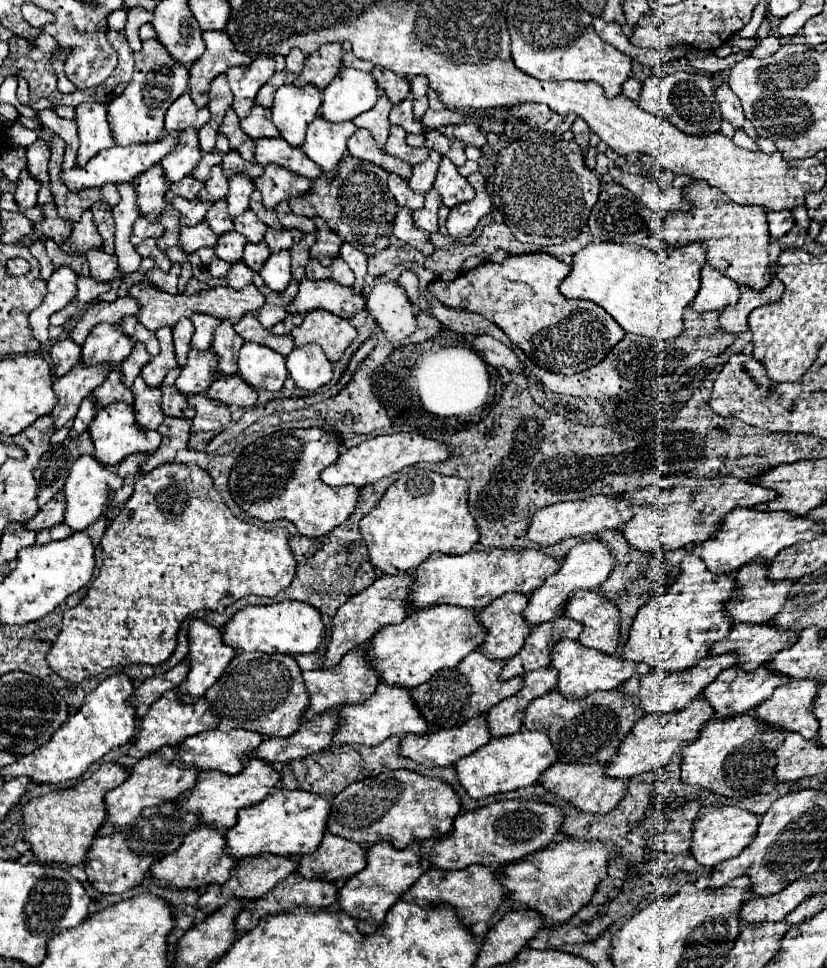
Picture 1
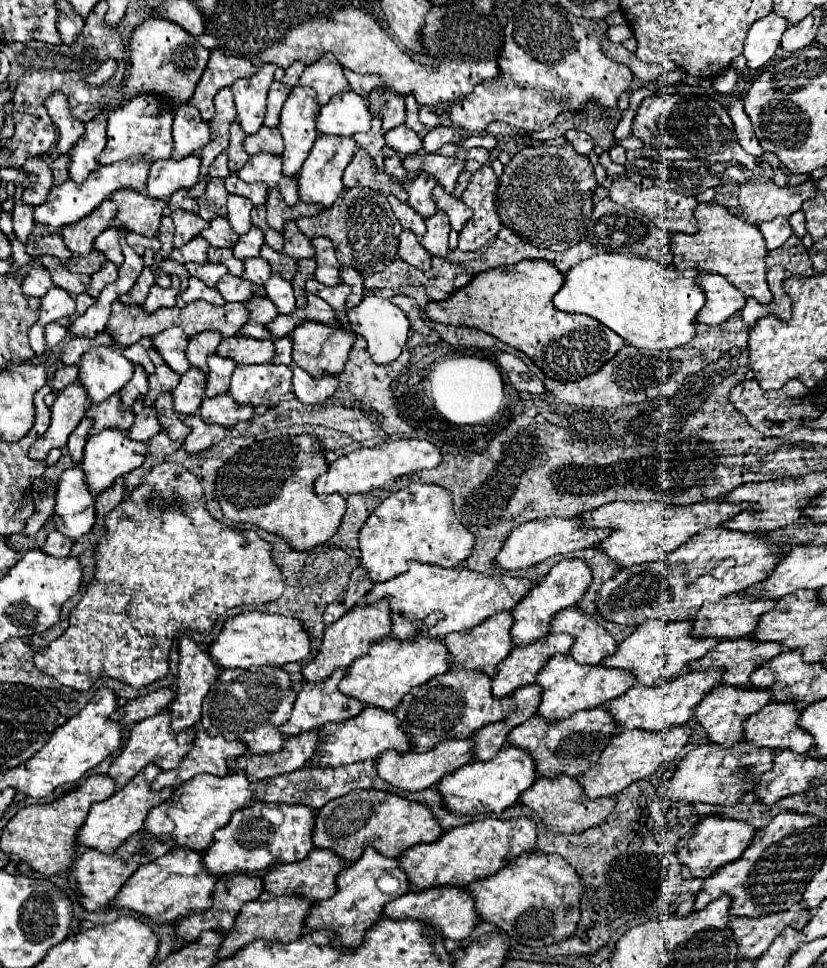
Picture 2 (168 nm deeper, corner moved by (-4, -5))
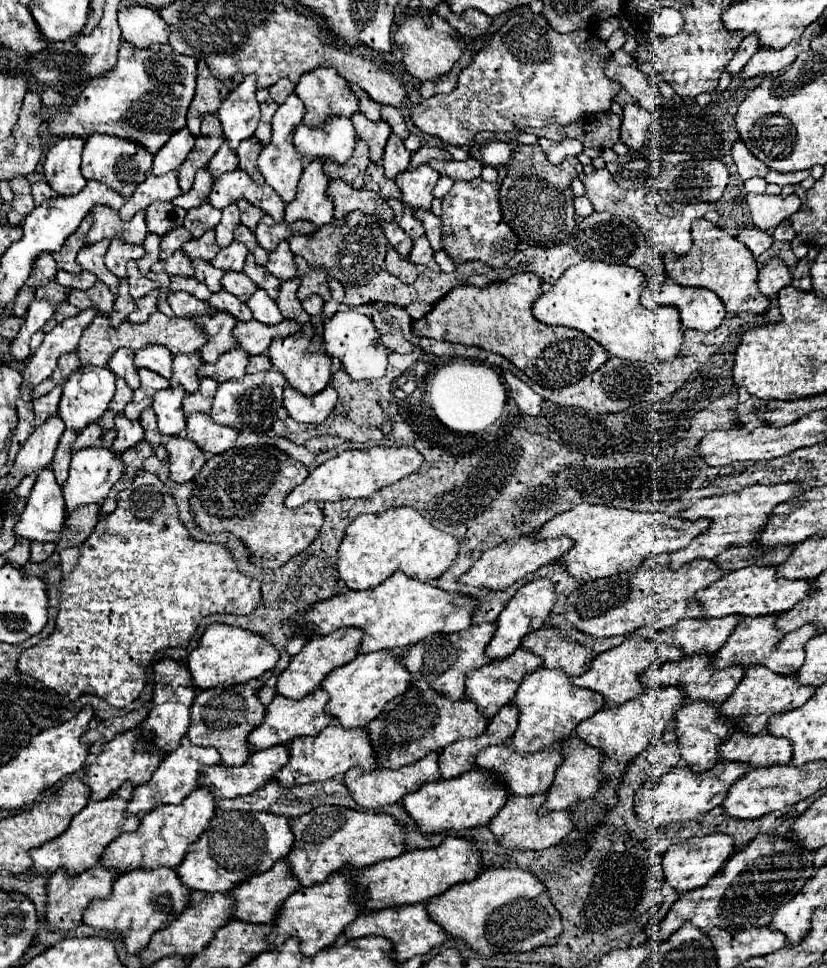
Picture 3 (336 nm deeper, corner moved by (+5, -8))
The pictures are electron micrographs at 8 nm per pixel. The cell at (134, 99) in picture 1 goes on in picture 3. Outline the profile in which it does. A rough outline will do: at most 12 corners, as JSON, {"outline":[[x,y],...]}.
{"outline":[[91,135],[81,173],[125,197],[153,155],[129,139]]}

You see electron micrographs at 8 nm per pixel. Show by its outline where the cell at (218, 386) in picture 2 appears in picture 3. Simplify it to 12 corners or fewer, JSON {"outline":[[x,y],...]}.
{"outline":[[201,379],[199,389],[183,399],[185,415],[209,413],[217,383]]}

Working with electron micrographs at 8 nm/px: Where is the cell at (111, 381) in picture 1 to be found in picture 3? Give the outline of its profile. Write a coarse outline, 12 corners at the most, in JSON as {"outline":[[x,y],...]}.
{"outline":[[89,423],[77,435],[71,451],[111,447],[115,429]]}

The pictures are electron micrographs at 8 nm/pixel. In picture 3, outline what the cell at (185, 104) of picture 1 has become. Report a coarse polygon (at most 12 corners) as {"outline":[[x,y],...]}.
{"outline":[[175,131],[155,153],[151,173],[165,175],[187,159],[195,137]]}

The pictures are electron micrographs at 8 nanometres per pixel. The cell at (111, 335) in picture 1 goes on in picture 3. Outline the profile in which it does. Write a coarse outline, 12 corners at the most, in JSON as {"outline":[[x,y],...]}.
{"outline":[[79,367],[63,383],[59,415],[73,431],[109,407],[117,377]]}

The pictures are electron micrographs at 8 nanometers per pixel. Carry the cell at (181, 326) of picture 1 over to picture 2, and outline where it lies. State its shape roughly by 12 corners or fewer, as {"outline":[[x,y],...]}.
{"outline":[[182,328],[164,330],[152,338],[152,348],[176,374],[186,364]]}

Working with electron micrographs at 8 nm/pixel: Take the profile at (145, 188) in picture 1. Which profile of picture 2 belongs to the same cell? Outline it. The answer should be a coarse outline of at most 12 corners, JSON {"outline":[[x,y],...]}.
{"outline":[[114,192],[110,226],[156,236],[164,200]]}

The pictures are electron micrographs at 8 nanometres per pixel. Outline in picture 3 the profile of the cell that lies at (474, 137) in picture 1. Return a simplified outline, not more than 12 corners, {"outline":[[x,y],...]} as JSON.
{"outline":[[429,161],[441,175],[471,181],[481,175],[483,163]]}

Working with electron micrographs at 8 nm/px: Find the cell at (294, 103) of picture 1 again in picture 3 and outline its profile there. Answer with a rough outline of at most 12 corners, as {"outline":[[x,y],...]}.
{"outline":[[291,93],[273,115],[257,167],[279,197],[295,199],[303,171],[293,131],[305,105]]}

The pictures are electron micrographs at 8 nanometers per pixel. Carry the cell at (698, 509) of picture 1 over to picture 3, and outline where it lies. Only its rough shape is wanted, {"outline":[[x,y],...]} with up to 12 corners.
{"outline":[[575,505],[535,537],[571,537],[567,571],[595,581],[673,553],[709,527]]}

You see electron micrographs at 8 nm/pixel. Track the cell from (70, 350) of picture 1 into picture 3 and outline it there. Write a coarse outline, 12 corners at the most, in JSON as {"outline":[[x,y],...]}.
{"outline":[[61,385],[49,395],[33,401],[35,425],[45,423],[51,413],[57,413]]}

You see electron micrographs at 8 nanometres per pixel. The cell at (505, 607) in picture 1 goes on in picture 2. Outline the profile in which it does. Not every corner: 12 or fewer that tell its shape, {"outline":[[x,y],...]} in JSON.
{"outline":[[512,612],[448,634],[448,664],[490,678],[512,650]]}

